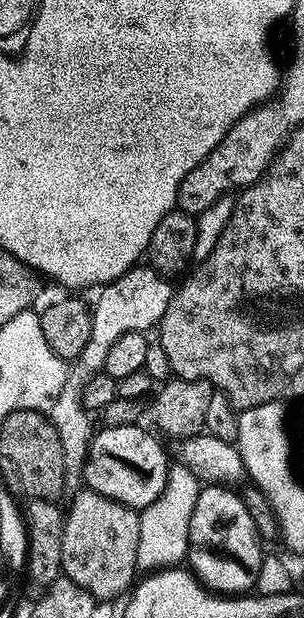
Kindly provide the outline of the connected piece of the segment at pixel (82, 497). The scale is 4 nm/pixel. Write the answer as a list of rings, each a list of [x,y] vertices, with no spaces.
[[[85,486],[82,489],[74,494],[69,512],[67,508],[64,513],[62,573],[71,578],[71,582],[83,586],[98,601],[124,597],[132,589],[139,572],[137,555],[141,518],[138,509],[115,502],[94,488]]]

